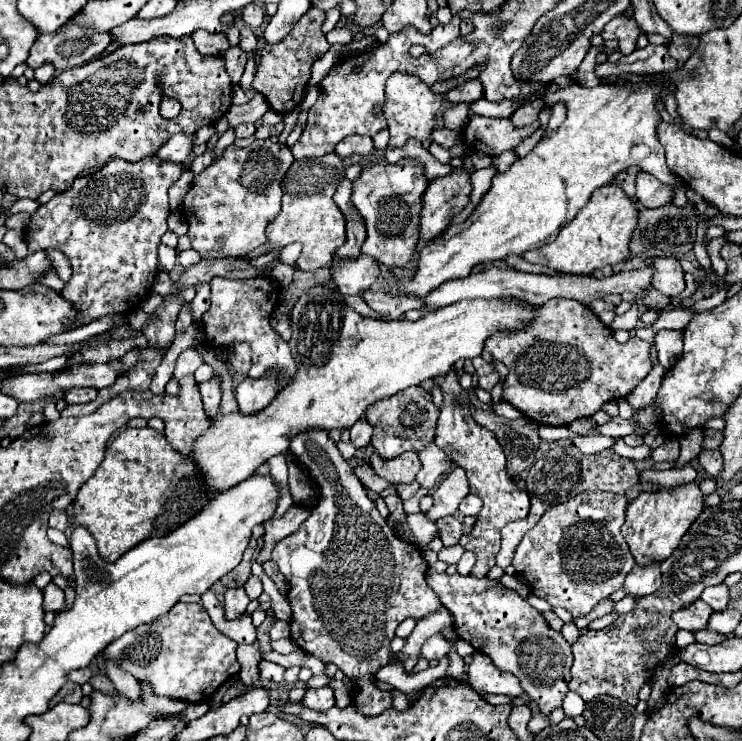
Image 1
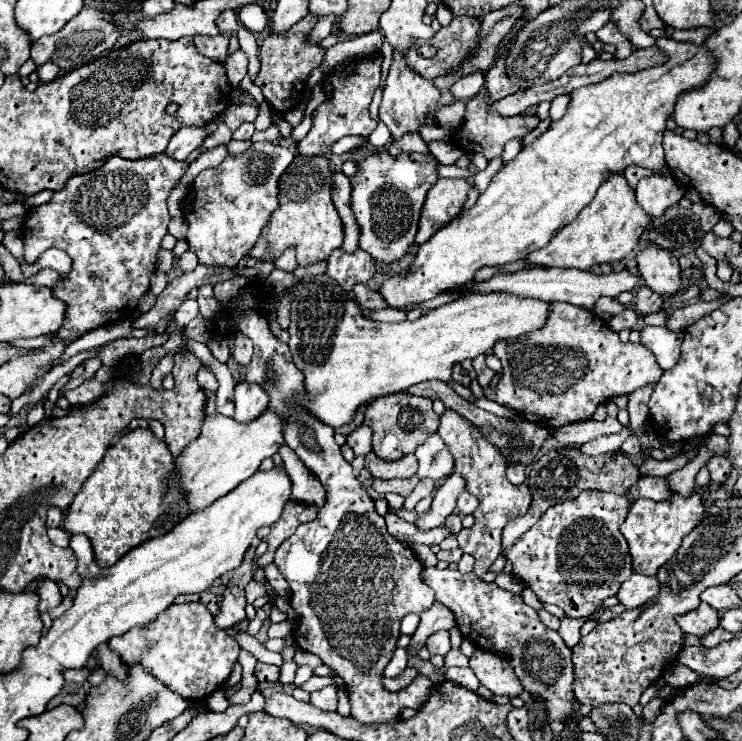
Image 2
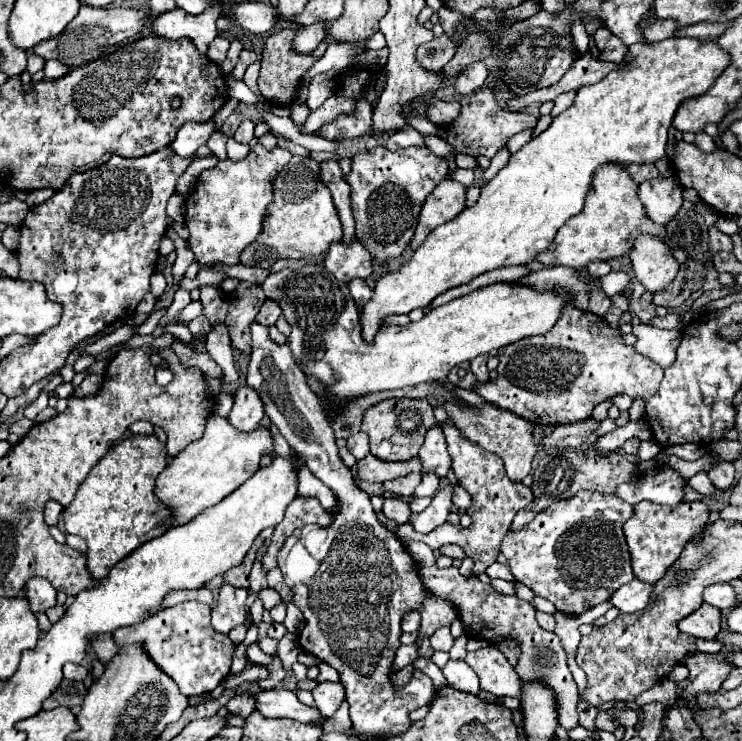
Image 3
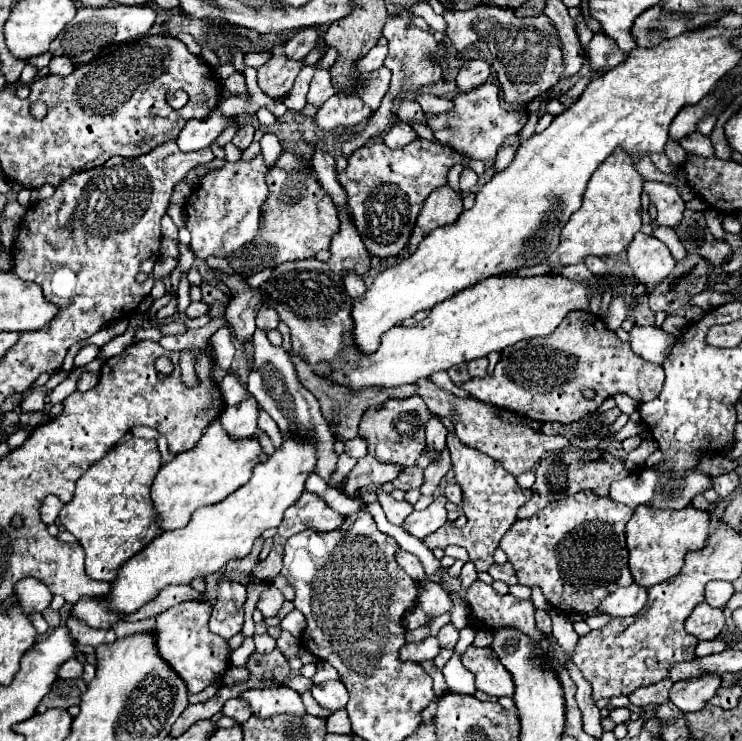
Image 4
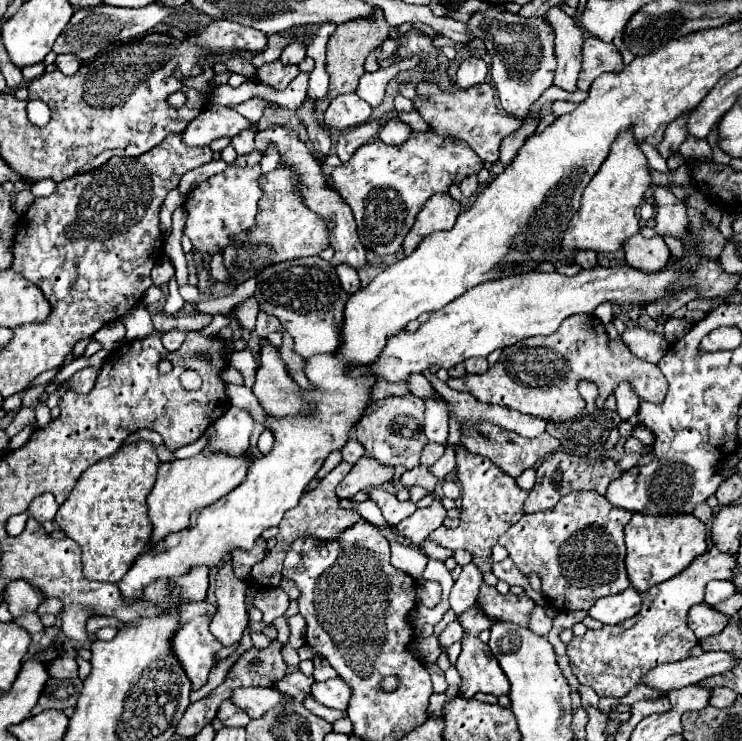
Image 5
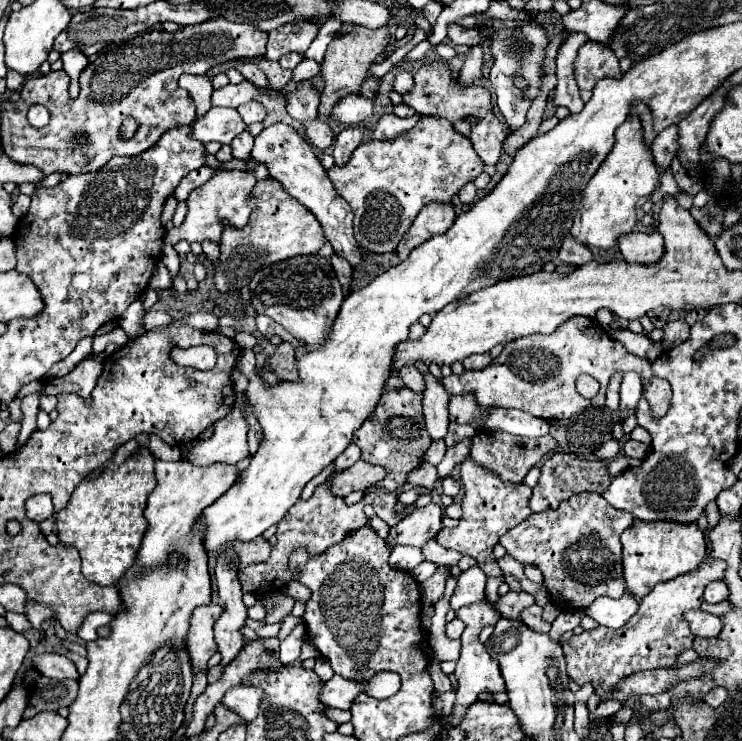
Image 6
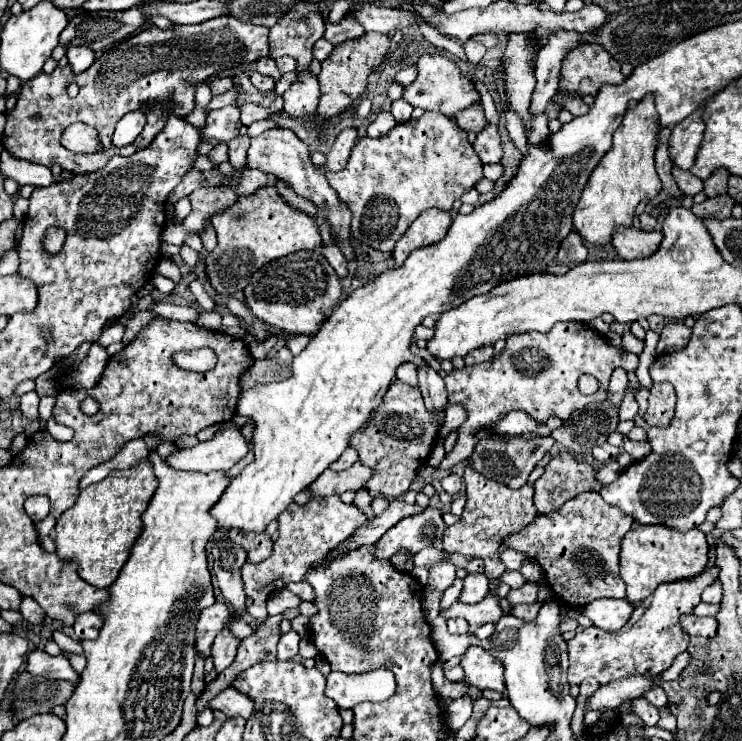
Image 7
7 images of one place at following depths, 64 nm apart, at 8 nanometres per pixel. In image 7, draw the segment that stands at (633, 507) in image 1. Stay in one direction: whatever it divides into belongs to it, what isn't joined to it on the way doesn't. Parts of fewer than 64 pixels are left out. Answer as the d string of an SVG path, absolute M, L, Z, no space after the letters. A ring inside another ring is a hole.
M634 524L624 538L624 548L620 554L620 576L624 578L628 590L626 600L630 604L640 604L648 598L660 584L694 578L708 564L708 540L694 528L690 532L676 532L666 526L640 526Z

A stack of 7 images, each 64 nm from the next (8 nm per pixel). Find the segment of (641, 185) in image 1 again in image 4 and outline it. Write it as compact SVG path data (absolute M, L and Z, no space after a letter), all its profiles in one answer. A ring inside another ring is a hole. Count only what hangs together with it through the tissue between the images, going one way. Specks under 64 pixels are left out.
M646 182L644 192L648 192L654 208L656 208L656 226L676 228L684 214L684 200L680 198L676 186Z

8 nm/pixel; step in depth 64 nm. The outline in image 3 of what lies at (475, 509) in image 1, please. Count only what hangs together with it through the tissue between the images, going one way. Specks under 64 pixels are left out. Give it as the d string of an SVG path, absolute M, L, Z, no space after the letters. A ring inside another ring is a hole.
M456 486L456 488L454 488L454 492L452 492L452 502L454 502L460 510L466 510L466 508L472 504L470 494L468 494L462 486Z

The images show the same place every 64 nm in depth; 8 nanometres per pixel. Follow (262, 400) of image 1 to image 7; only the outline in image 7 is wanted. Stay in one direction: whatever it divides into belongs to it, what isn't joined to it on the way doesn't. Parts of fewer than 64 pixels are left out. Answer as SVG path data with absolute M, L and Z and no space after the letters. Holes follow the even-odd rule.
M226 422L220 426L216 436L208 442L200 442L194 448L176 450L164 462L176 470L190 472L226 472L248 452L248 446L240 430Z

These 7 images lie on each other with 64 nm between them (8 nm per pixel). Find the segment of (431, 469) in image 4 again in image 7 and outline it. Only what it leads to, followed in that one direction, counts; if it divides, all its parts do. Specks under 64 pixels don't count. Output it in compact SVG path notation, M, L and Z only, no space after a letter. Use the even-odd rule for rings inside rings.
M580 322L554 324L546 334L524 332L520 336L508 336L504 350L492 360L484 364L454 368L444 378L448 388L448 402L464 406L468 420L458 428L456 446L442 460L440 468L448 470L458 462L468 460L474 446L478 444L476 434L484 428L494 426L512 410L524 410L536 422L544 424L550 416L568 420L572 410L606 400L610 374L618 366L622 366L624 370L634 370L638 366L638 356L610 346L602 336L598 336L598 332ZM582 374L590 374L600 382L600 390L596 394L584 396L578 390L578 378Z

